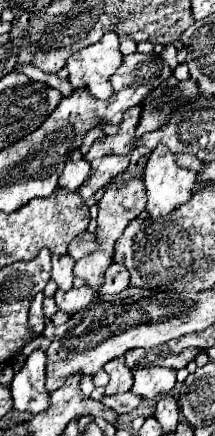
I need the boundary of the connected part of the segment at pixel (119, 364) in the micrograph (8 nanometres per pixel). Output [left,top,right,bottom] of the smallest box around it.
[104,356,132,394]

